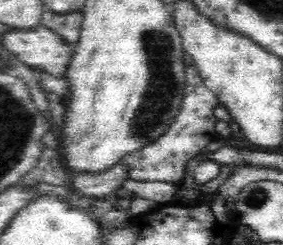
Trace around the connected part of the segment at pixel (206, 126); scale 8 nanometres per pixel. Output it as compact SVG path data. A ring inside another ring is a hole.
M195 65L186 66L185 83L182 107L175 118L175 124L171 123L171 128L161 138L143 148L143 152L135 151L135 156L127 156L127 160L123 160L123 164L128 166L127 174L131 183L159 181L179 184L186 174L187 162L201 154L218 137L215 131L218 119L213 112L220 104L219 99L205 86Z

